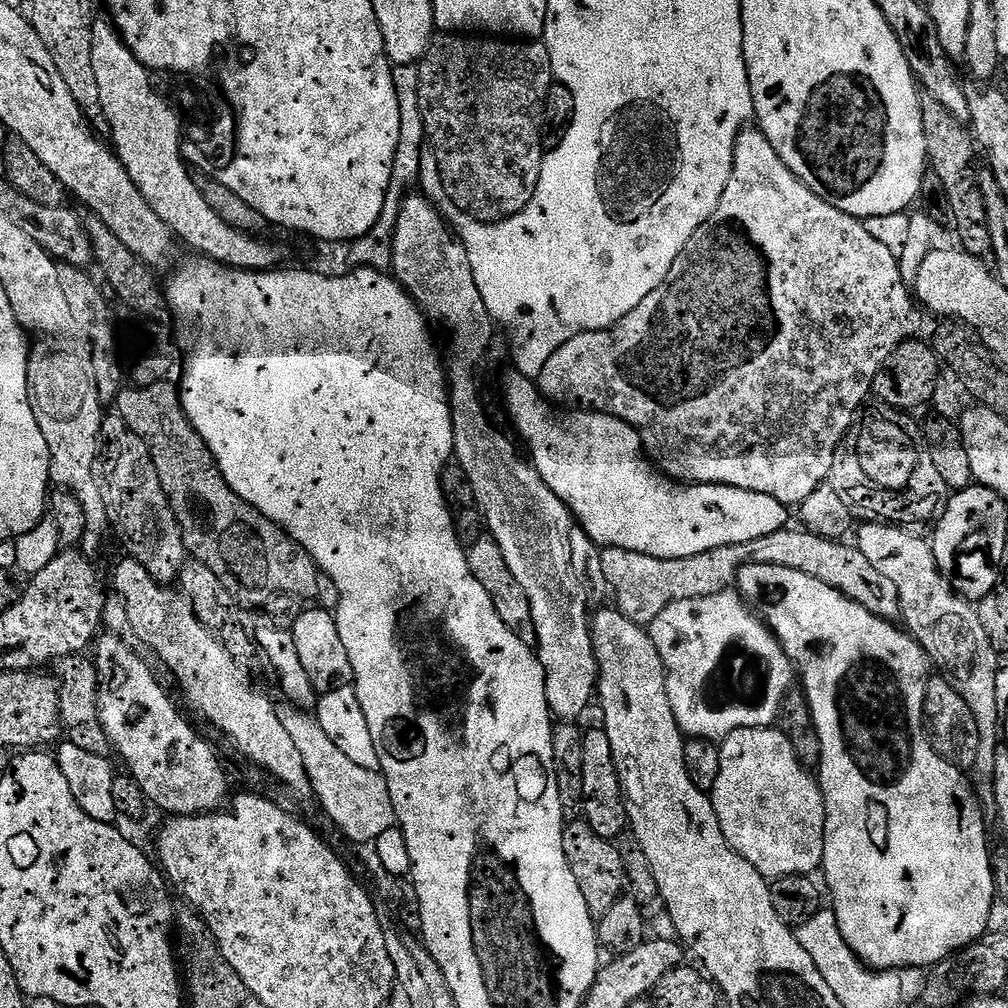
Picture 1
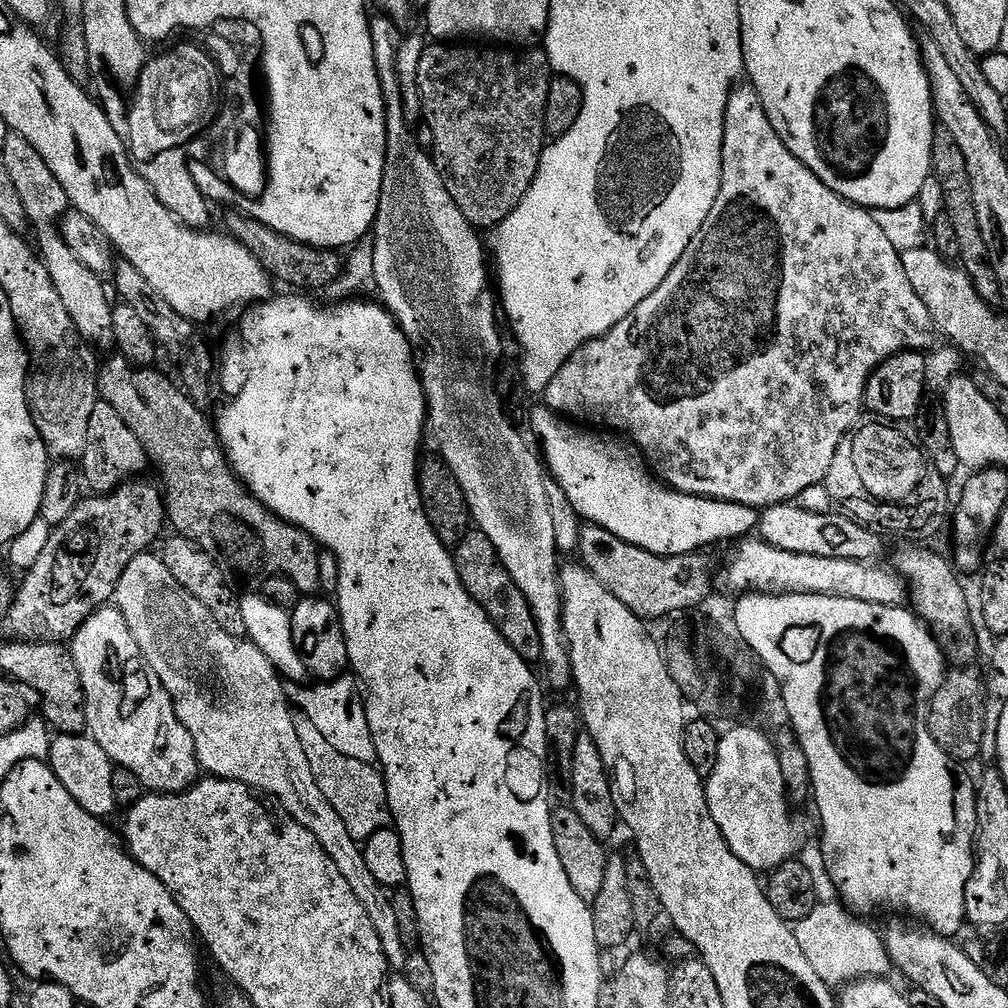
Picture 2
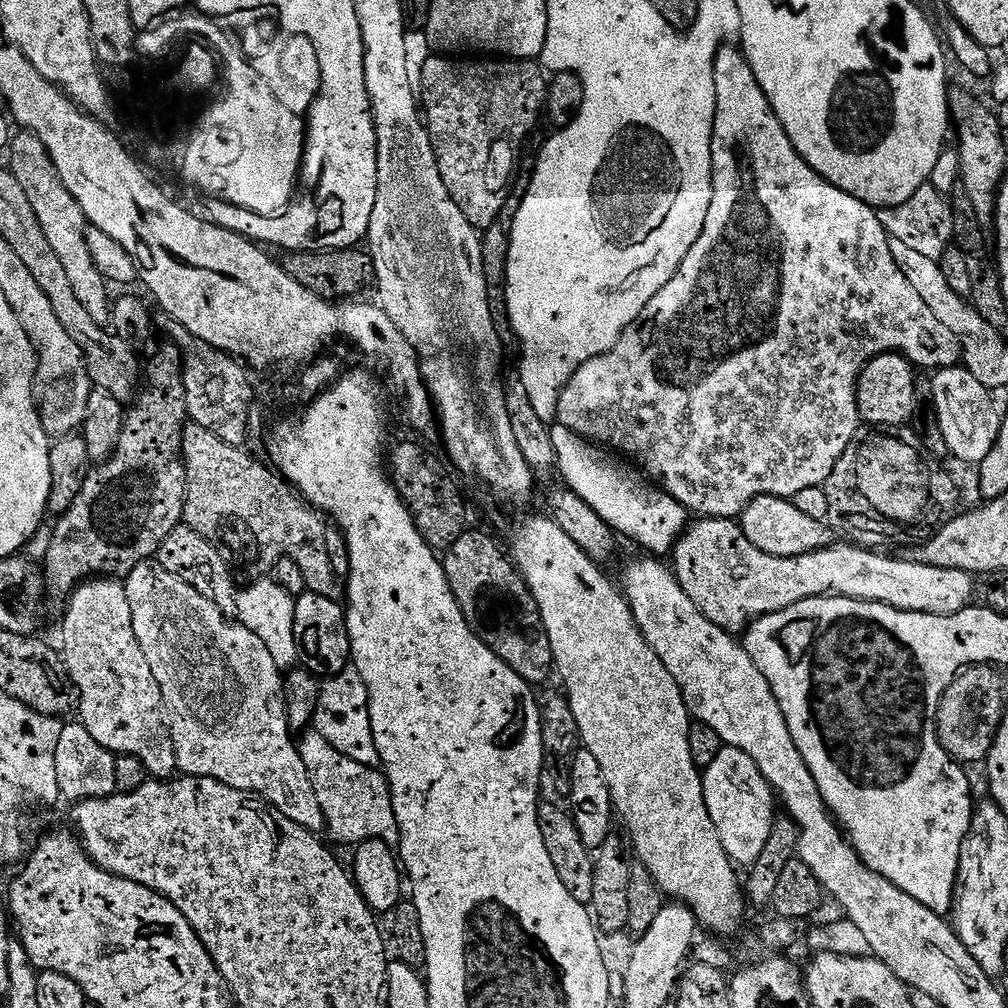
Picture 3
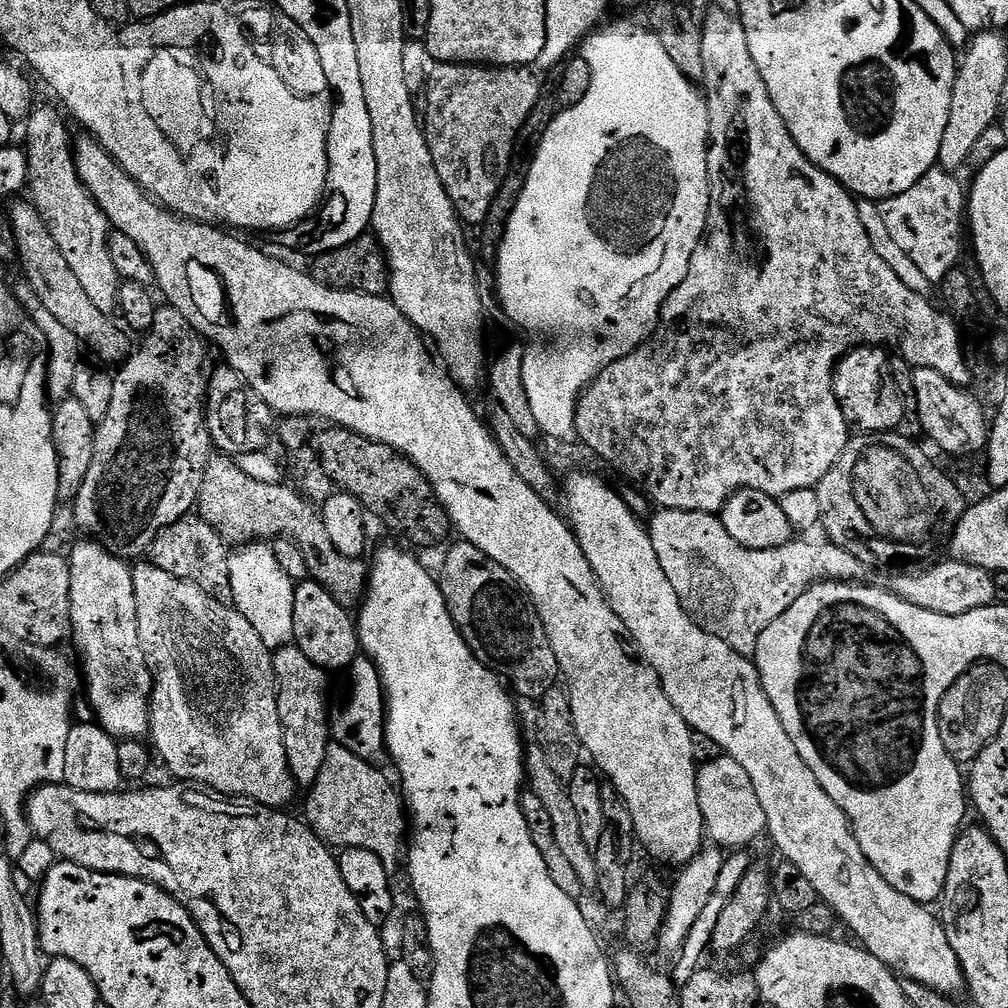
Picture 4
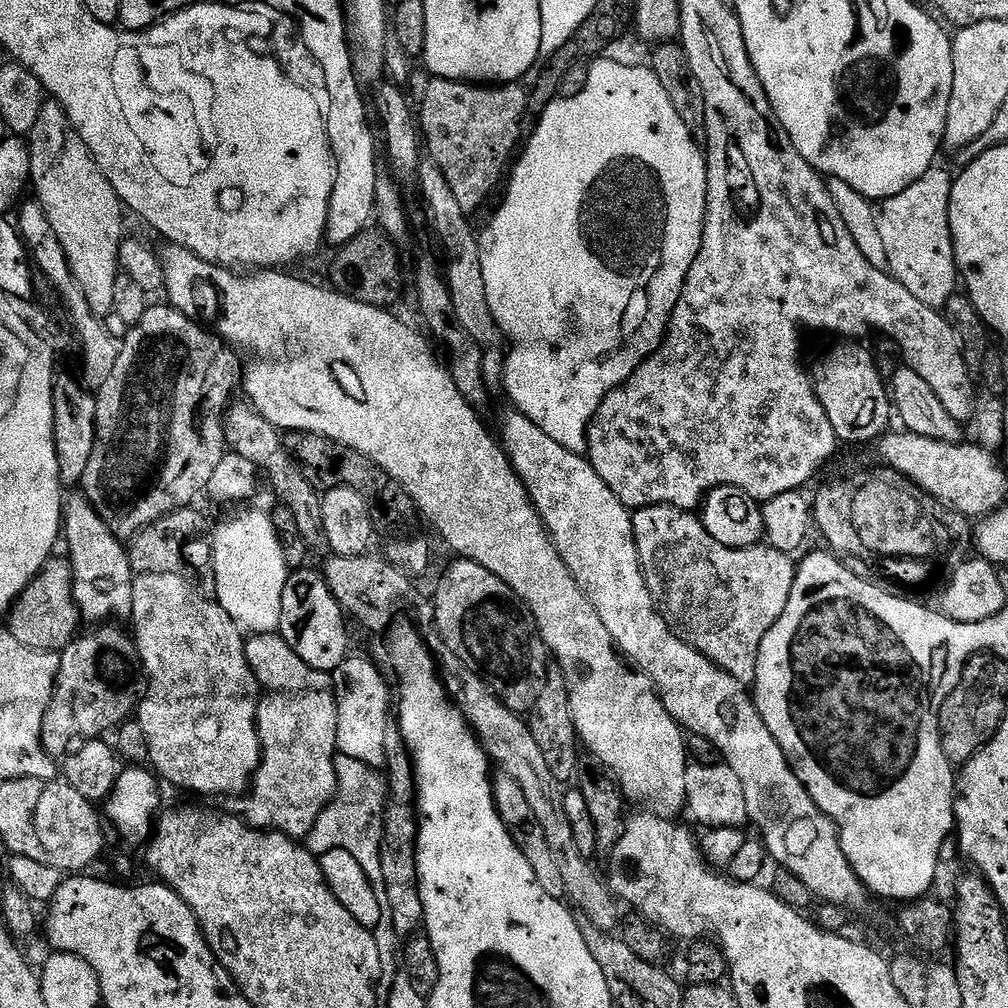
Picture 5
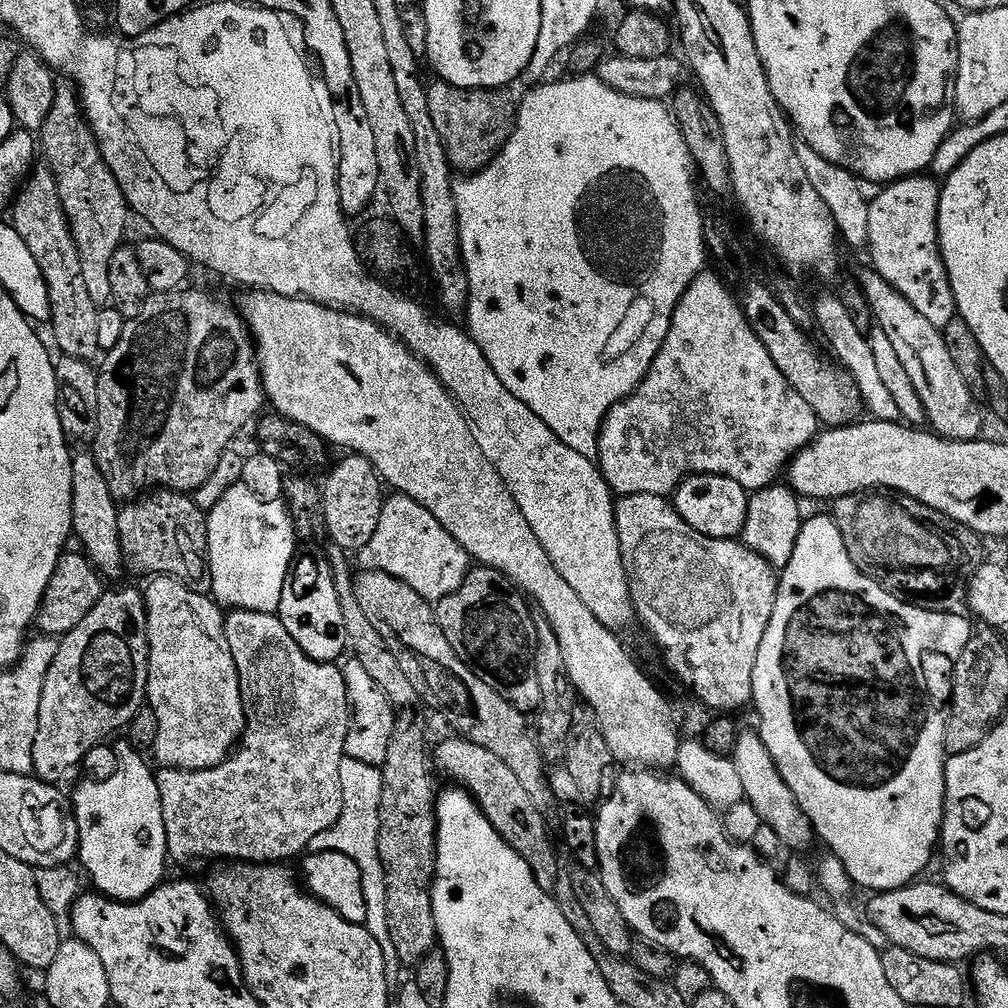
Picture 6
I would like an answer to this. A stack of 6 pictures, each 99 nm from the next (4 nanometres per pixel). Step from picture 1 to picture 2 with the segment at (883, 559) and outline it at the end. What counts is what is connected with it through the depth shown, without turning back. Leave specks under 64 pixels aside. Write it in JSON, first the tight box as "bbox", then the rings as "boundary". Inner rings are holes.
{"bbox":[894,548,976,666],"boundary":[[[904,548],[896,556],[894,571],[901,580],[911,585],[910,604],[917,616],[927,624],[933,636],[953,665],[968,666],[976,656],[976,628],[968,613],[968,596],[960,585],[957,569],[944,556],[928,548]]]}

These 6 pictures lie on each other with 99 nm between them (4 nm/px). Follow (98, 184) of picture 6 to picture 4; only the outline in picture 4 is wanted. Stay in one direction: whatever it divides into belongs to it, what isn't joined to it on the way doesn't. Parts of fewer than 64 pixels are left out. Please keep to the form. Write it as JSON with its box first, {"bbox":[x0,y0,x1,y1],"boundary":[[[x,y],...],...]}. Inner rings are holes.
{"bbox":[26,107,121,314],"boundary":[[[37,107],[26,121],[28,127],[28,183],[31,203],[42,214],[58,250],[66,257],[70,270],[86,290],[86,295],[98,310],[112,314],[120,306],[121,278],[110,254],[108,215],[98,206],[76,169],[74,136],[68,133],[64,120],[52,108]]]}

